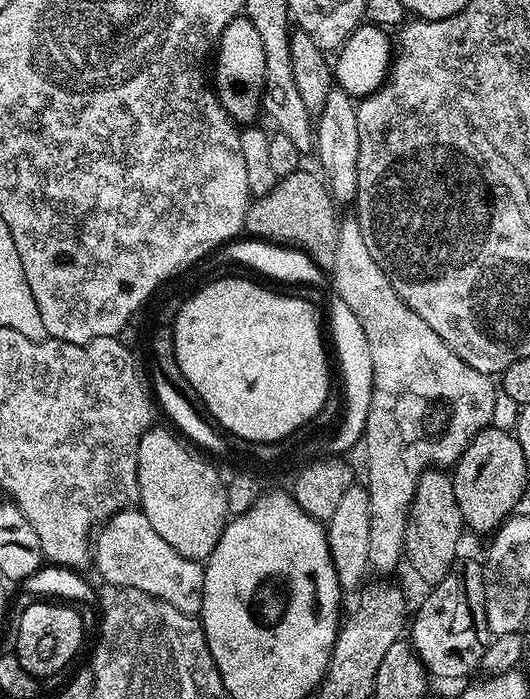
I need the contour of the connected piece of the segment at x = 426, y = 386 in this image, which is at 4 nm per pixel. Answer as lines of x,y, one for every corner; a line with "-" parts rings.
354,218
340,220
338,250
334,254
334,266
330,270
330,284
331,280
333,286
336,287
337,293
335,295
339,299
344,300
346,305
350,306
355,317
362,324
362,329
366,332
366,342
370,344
371,361
373,363
373,397
370,399
369,417
366,418
363,434
363,440
366,442
366,464
368,466
366,487
368,497
370,498
370,558
368,563
373,573
392,572
399,564
402,564
408,511
412,505
412,499
416,493
420,476
426,470
444,470
449,466
455,465
456,459
464,453
466,446
470,446
473,438
483,428
489,427
493,423
492,415
496,412
498,388
489,373
474,370
474,366
462,362
462,358
458,358
458,354
454,354
454,350
450,350
450,346
446,346
446,342
442,342
442,338
438,338
438,334
434,334
434,330
430,330
430,326
426,326
426,322
422,322
422,318
418,318
418,314
414,314
414,310
410,310
410,306
406,306
406,302
402,302
402,298
398,298
394,286
386,278
386,274
382,274
382,270
376,265
374,258
370,258
370,250
366,250
366,242
362,242
362,230

